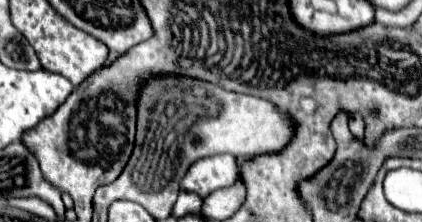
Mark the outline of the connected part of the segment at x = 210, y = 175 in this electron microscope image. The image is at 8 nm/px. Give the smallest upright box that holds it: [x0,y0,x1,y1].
[181,154,237,198]

